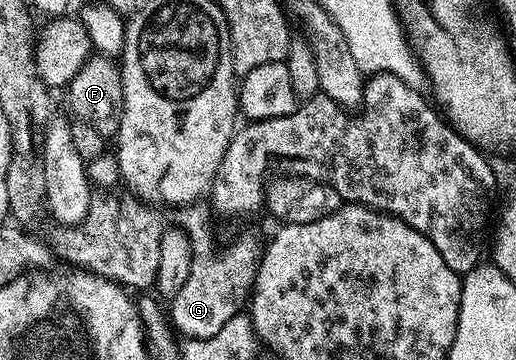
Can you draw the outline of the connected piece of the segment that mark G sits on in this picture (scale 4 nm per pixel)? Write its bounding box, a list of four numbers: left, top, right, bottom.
[170,222,262,338]

